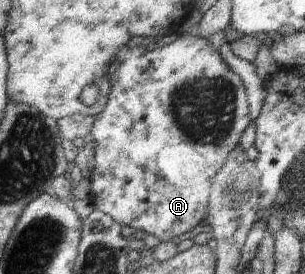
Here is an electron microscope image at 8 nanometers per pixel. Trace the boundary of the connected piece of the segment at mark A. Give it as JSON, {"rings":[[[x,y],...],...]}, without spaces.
{"rings":[[[181,33],[174,42],[153,50],[147,49],[146,46],[121,47],[116,55],[115,65],[109,79],[112,80],[113,87],[108,97],[108,106],[105,107],[103,113],[96,115],[97,121],[90,131],[95,143],[96,161],[94,170],[89,177],[91,201],[95,209],[107,213],[121,225],[128,225],[133,229],[141,229],[147,234],[153,234],[161,242],[171,242],[175,237],[181,237],[183,233],[189,233],[197,225],[203,224],[209,215],[209,200],[217,174],[229,161],[233,151],[239,147],[239,141],[252,120],[249,114],[245,85],[243,85],[241,77],[231,71],[219,50],[213,47],[210,40],[187,33]]]}

